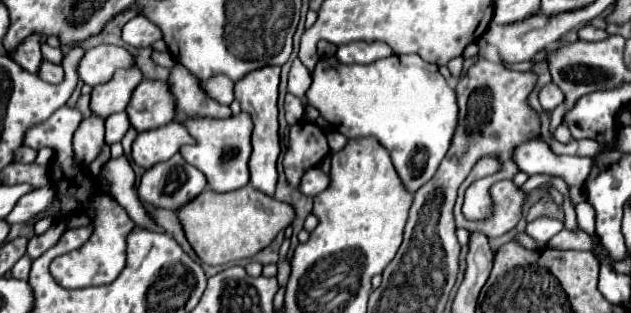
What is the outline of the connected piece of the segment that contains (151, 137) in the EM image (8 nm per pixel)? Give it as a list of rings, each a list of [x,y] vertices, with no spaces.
[[[172,121],[164,127],[138,133],[132,143],[132,159],[136,165],[150,169],[160,161],[170,159],[182,145],[190,143],[194,143],[194,137],[188,135],[188,129],[180,121]]]

